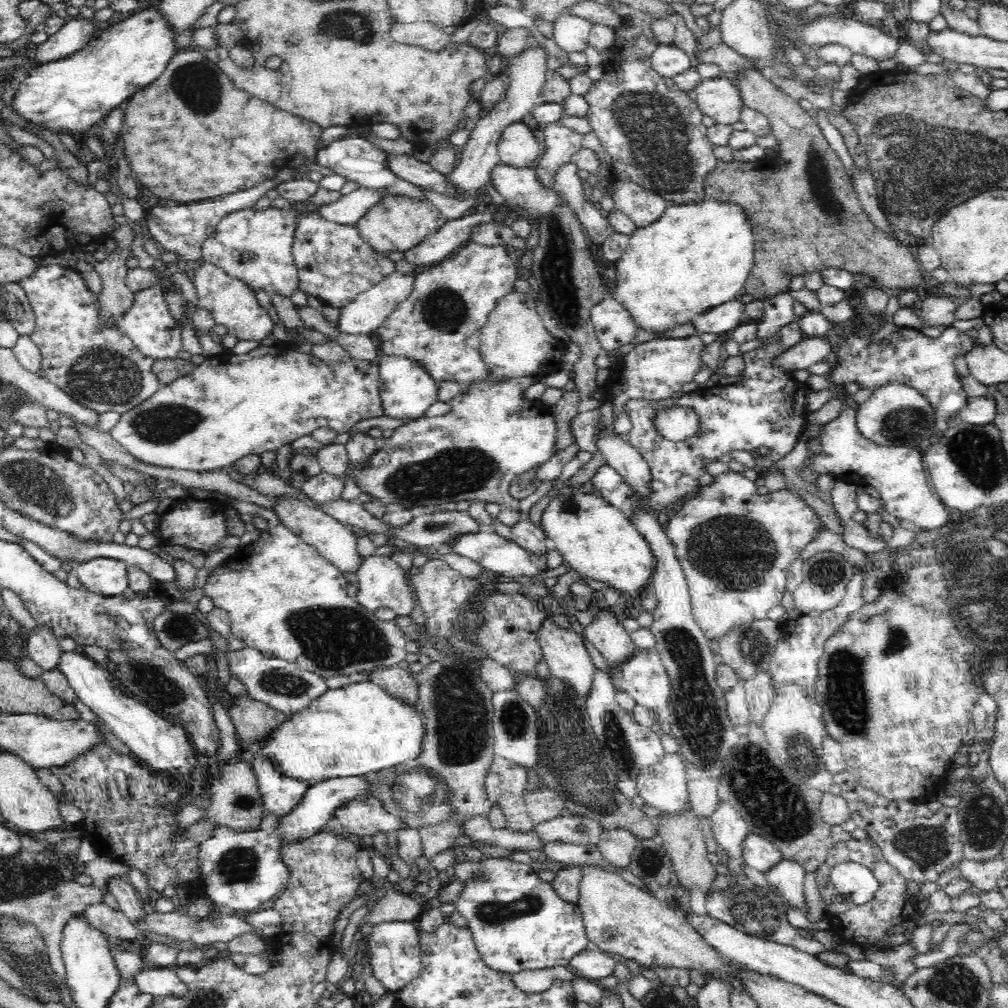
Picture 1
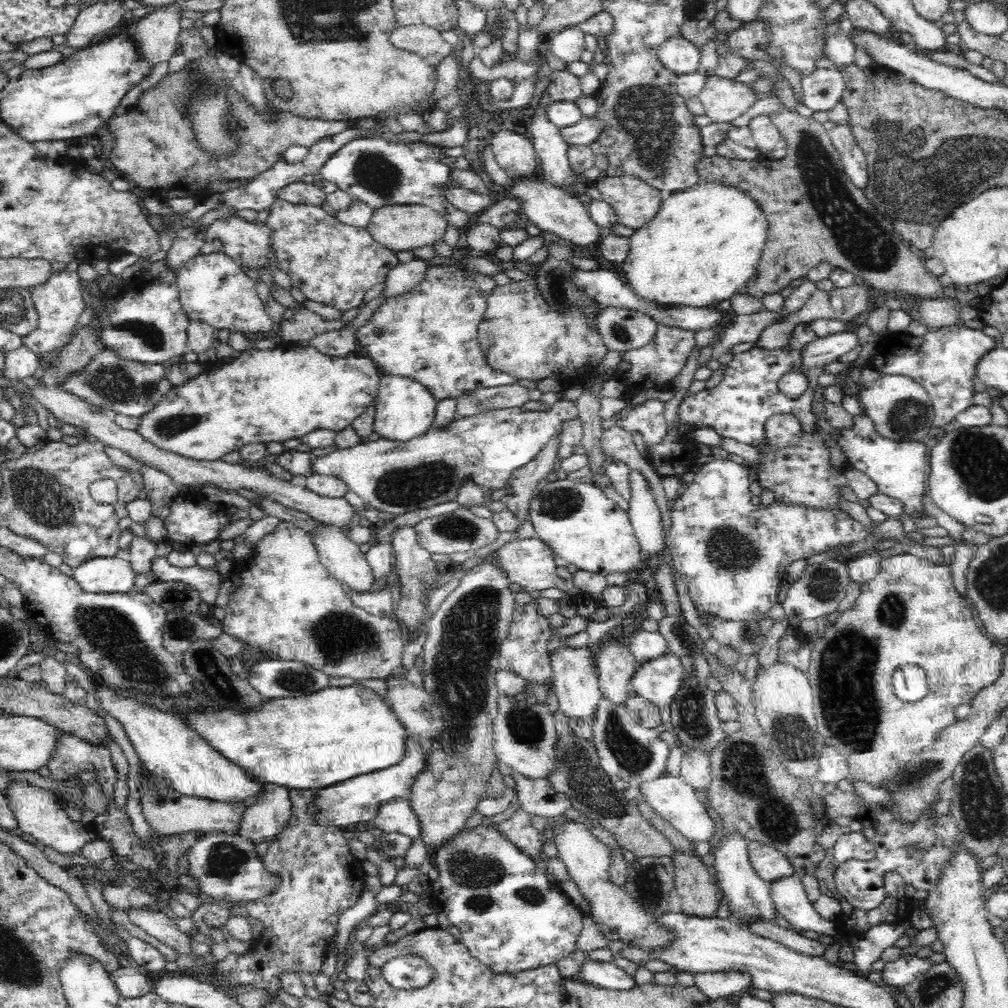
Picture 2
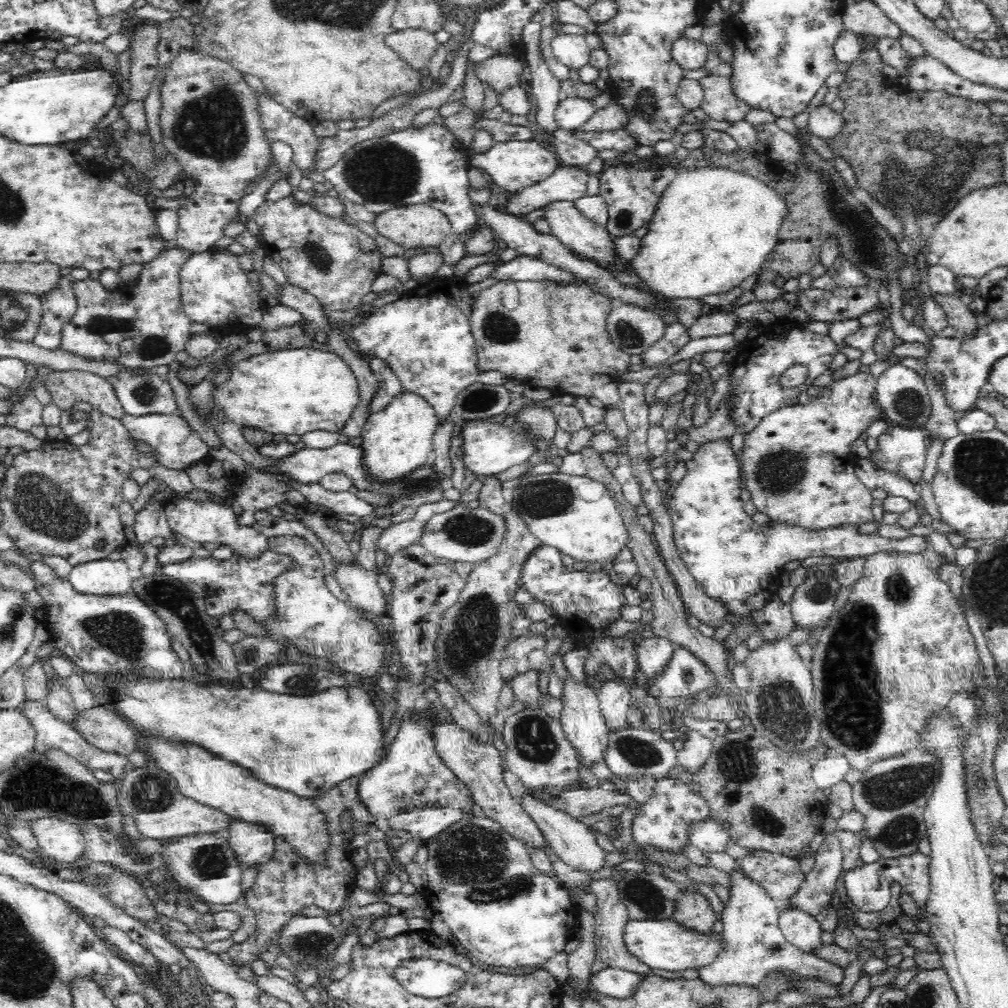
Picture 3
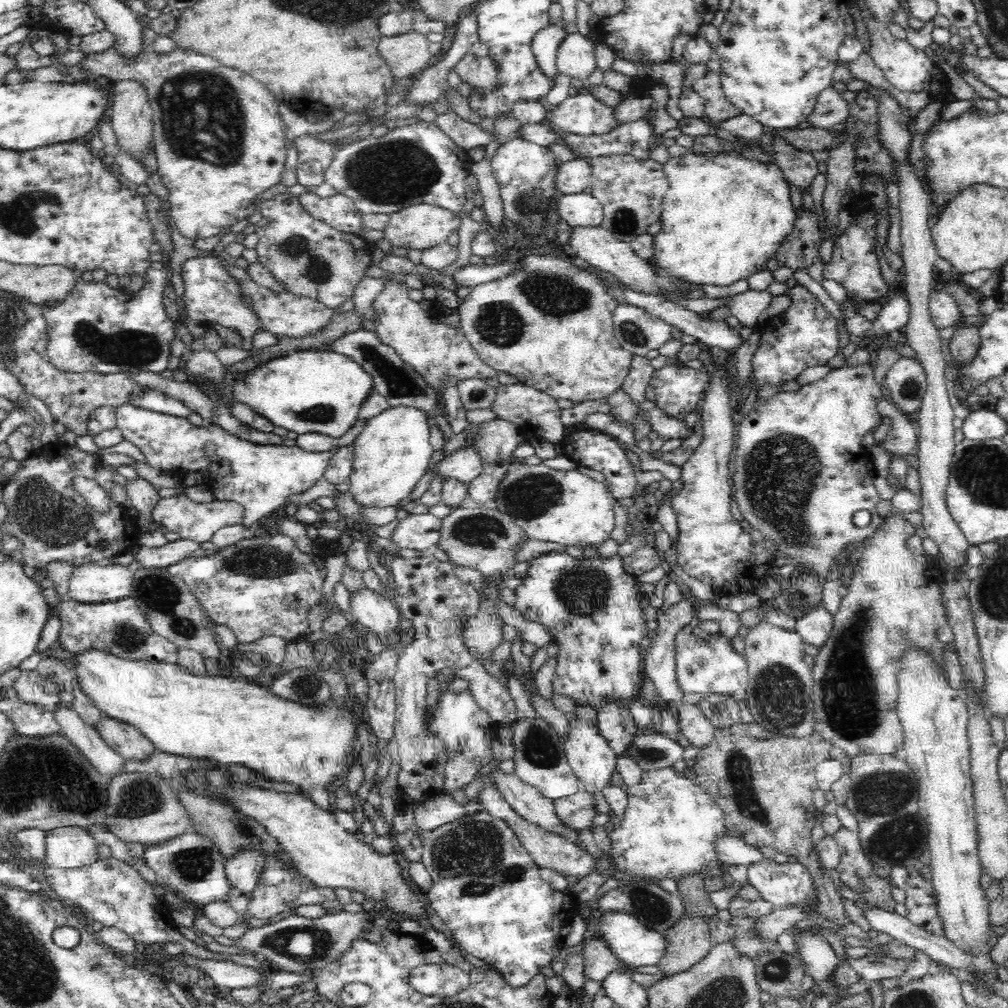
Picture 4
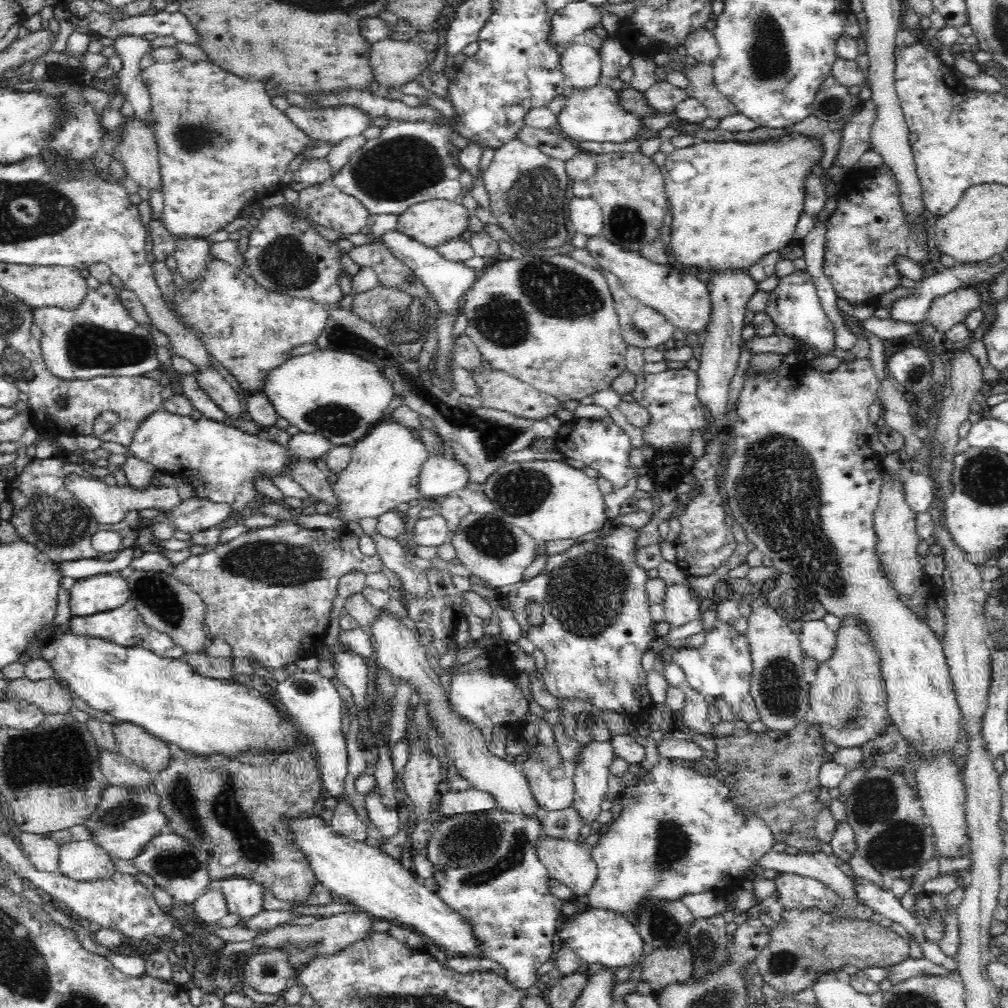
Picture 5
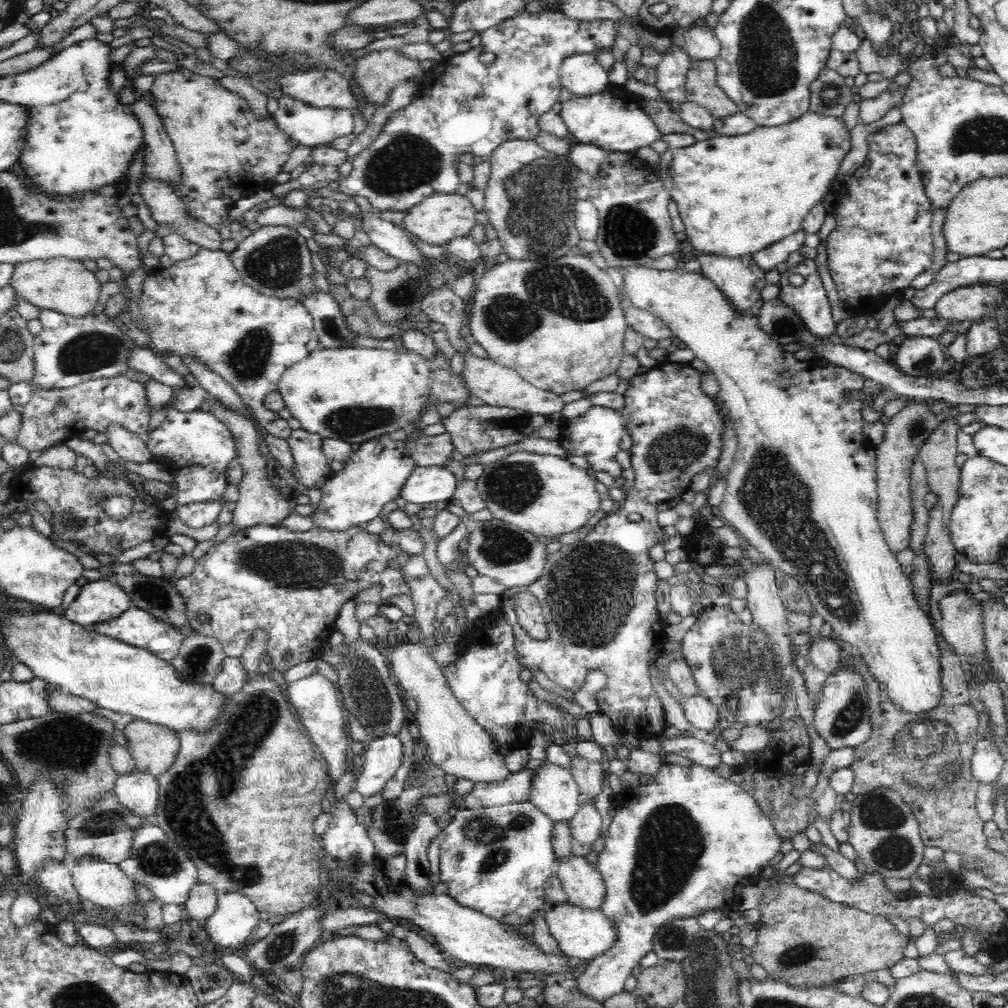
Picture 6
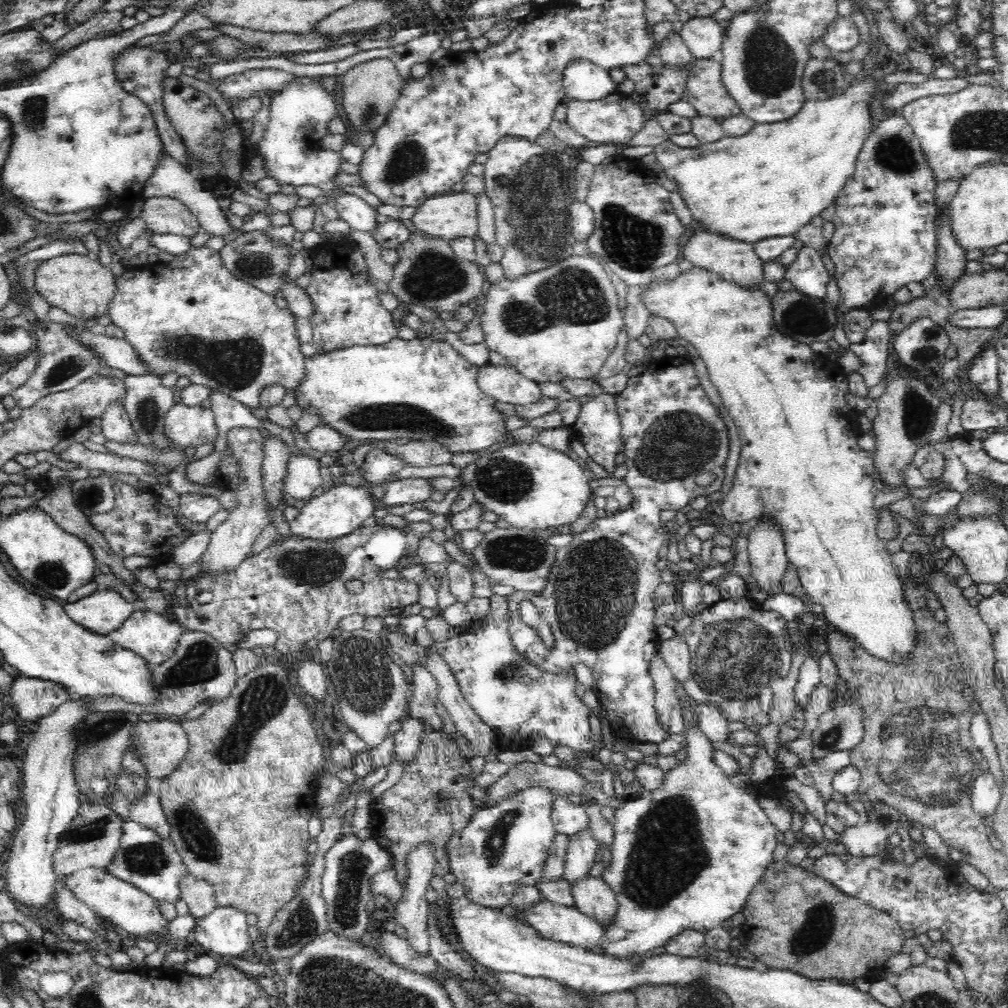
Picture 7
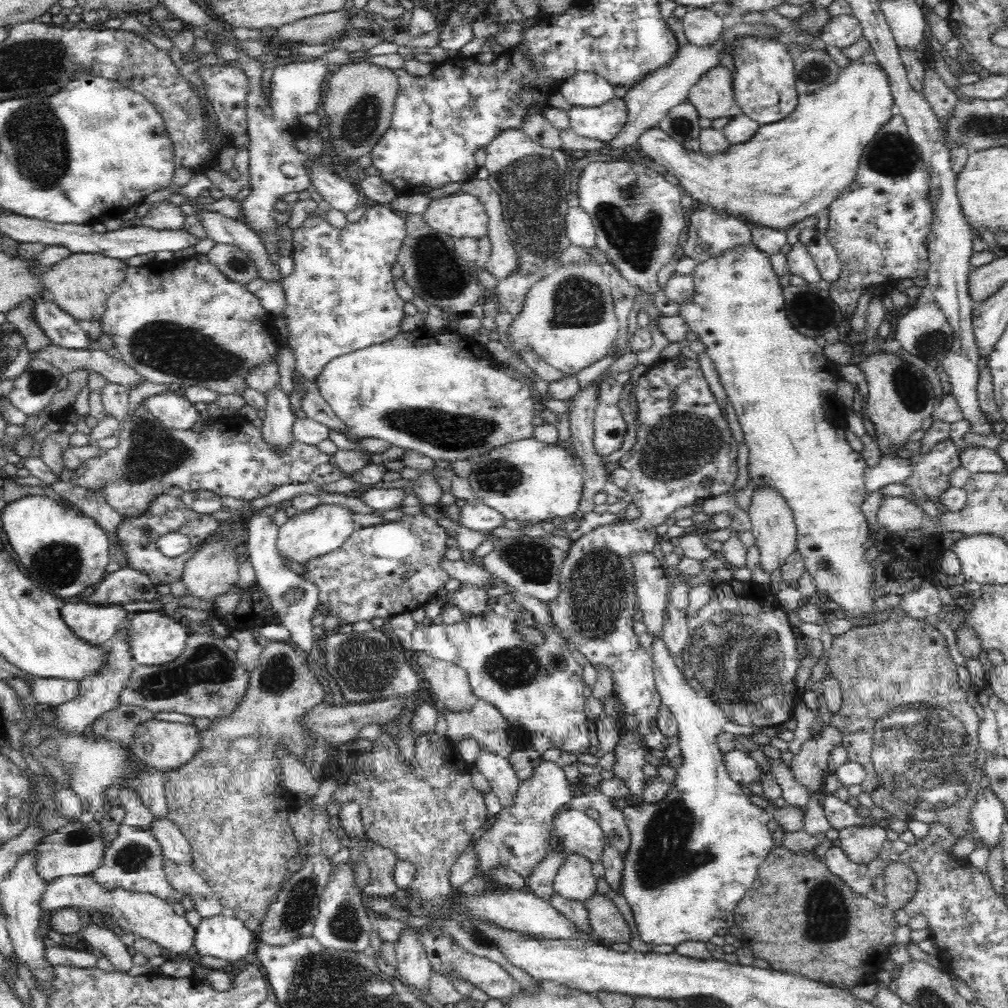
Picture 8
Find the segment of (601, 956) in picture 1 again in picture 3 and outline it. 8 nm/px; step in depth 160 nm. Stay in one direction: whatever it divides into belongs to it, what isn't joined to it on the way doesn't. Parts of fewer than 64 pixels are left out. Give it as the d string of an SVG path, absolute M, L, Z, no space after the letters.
M606 967L589 976L592 991L616 999L632 996L638 990L640 981L638 973L618 967Z

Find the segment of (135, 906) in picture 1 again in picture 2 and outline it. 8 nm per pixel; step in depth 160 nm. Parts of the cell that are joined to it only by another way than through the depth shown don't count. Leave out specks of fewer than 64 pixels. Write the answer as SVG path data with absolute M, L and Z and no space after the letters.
M130 907L126 911L130 922L142 928L146 934L172 947L178 954L195 956L195 952L191 950L191 936L180 932L174 921L162 911L151 911L140 907Z

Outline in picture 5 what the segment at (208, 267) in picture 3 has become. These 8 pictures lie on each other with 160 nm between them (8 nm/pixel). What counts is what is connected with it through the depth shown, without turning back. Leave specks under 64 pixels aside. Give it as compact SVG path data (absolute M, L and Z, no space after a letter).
M185 237L177 240L174 259L178 263L179 274L182 279L197 278L202 274L209 258L209 243L206 237Z

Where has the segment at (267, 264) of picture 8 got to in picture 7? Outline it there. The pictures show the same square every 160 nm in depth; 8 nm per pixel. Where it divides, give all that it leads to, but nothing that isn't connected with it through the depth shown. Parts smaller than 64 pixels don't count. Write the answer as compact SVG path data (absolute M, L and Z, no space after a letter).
M167 152L161 156L160 165L154 169L153 176L146 181L143 196L145 199L153 196L169 196L182 201L200 221L201 231L209 232L213 236L224 236L234 231L226 215L222 213L217 198L206 188L206 184L198 180L198 176L190 175L188 168L174 160Z

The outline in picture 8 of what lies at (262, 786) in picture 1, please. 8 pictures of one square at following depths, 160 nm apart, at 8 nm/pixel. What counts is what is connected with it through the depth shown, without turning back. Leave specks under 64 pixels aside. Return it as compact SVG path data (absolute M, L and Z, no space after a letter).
M230 912L203 918L195 928L198 956L215 956L230 962L249 958L254 933Z

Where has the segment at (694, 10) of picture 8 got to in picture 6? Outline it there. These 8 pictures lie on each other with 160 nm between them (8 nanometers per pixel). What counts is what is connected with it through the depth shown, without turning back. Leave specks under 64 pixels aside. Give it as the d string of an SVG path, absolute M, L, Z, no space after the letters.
M698 25L684 30L684 39L686 42L685 48L691 59L714 61L721 52L721 42L715 37L713 29L707 27L700 27Z

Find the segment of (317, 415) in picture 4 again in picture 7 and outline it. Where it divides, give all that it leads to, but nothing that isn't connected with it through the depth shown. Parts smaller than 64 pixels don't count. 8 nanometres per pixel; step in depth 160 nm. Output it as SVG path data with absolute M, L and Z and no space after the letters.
M404 334L397 336L394 340L386 342L386 344L376 346L356 345L350 348L342 350L335 350L328 354L312 355L311 357L305 357L305 375L302 386L294 388L293 392L296 395L296 403L304 410L306 407L314 408L321 419L321 424L327 425L330 428L336 430L340 434L343 434L351 440L395 440L397 438L414 438L414 440L424 440L440 442L444 448L450 450L450 452L465 453L475 452L477 454L484 453L484 448L488 446L492 447L492 444L496 442L502 442L506 440L508 436L508 430L506 430L506 420L502 420L502 414L498 410L494 410L494 402L496 399L484 394L476 383L476 373L478 367L474 364L470 364L466 358L460 356L448 342L442 339L434 340L431 337L408 338Z

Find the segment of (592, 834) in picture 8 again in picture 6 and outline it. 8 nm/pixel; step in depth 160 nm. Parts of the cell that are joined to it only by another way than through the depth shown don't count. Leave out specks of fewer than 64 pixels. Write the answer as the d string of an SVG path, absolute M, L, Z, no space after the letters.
M546 761L535 769L530 786L530 798L553 822L568 821L580 810L580 788L571 770Z

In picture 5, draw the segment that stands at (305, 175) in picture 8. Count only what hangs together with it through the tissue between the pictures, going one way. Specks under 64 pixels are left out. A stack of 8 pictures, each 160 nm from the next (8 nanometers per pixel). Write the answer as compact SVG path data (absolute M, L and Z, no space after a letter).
M289 105L285 113L288 119L312 140L319 140L320 143L327 142L331 146L338 145L340 140L344 140L344 138L360 136L366 128L372 126L370 115L362 112L358 108L348 106L326 109L304 109L296 105Z

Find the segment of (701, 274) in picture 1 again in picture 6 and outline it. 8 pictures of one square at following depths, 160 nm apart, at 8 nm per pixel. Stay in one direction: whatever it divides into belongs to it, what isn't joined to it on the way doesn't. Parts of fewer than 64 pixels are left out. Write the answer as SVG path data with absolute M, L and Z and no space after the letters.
M809 110L798 119L792 122L782 124L780 126L756 126L749 133L740 135L724 135L717 134L706 140L696 141L696 144L687 146L686 148L669 148L661 154L659 160L660 179L663 182L664 188L670 193L671 199L676 202L680 218L685 226L686 238L690 240L690 244L694 247L698 255L752 255L763 248L780 242L784 238L788 238L791 234L798 232L803 223L804 217L809 213L809 210L820 201L825 200L826 192L828 192L828 184L830 180L836 176L840 162L848 150L850 150L850 132L844 128L842 117L837 115L816 114Z

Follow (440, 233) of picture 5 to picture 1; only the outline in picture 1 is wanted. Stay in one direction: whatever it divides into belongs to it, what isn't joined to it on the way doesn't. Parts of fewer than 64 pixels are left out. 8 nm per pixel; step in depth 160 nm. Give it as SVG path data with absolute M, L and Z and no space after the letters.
M384 195L355 226L370 249L378 253L404 253L418 246L429 234L434 234L447 220L428 199L421 201L414 197Z

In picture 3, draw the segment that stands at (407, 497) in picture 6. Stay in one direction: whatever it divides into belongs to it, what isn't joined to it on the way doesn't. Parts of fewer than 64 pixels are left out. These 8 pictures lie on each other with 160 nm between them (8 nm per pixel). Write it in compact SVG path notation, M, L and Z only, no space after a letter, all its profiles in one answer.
M484 419L464 420L461 436L463 437L463 464L470 472L480 476L497 475L508 470L510 466L524 464L543 446L540 436L536 436L520 421L516 421L512 426L504 426L502 423L488 422Z

